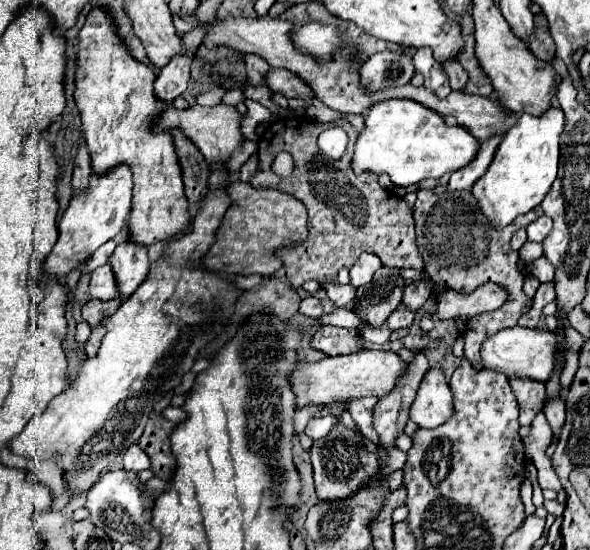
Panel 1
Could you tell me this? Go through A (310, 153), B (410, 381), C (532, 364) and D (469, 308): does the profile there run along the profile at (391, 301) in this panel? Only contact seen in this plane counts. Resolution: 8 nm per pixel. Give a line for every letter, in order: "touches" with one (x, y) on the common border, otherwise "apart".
A: touches (392, 266)
B: apart
C: apart
D: apart

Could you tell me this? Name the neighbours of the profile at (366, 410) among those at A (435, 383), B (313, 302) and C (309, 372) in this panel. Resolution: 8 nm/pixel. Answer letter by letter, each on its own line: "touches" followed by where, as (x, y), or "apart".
A: apart
B: apart
C: touches (364, 396)

